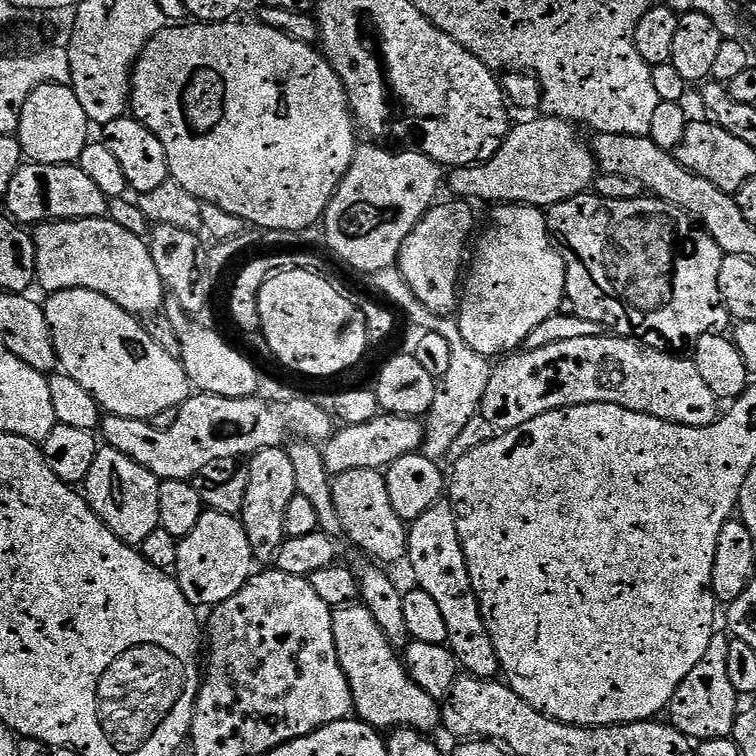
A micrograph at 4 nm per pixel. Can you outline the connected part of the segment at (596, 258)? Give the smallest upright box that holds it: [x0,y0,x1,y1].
[547,194,730,352]

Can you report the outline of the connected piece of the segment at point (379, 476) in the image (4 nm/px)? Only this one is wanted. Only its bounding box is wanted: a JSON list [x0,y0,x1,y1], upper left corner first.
[332,470,408,563]

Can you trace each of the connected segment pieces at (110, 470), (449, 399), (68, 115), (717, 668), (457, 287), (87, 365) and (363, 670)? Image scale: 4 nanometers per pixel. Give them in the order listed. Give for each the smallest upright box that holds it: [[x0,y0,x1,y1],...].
[[82,446,160,546],[423,323,493,462],[18,84,90,164],[666,634,738,742],[398,203,476,318],[43,288,190,422],[332,602,441,734]]

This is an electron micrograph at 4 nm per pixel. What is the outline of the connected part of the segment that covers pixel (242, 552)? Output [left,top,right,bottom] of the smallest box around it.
[174,510,254,606]

